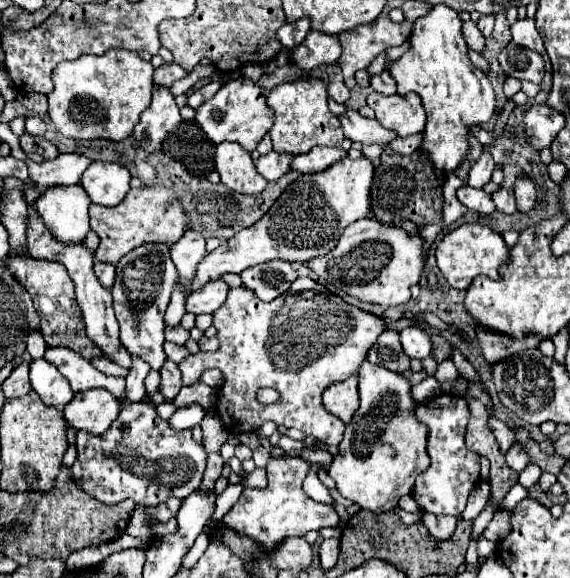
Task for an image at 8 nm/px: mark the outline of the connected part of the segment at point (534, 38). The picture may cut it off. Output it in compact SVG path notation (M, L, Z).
M521 19L515 25L511 25L511 35L517 45L543 53L543 41L541 41L541 35L539 35L533 19Z

